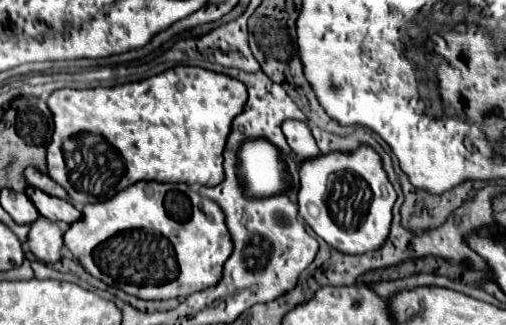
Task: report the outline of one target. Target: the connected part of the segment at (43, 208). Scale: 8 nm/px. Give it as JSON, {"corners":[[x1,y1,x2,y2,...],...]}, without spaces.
{"corners":[[34,190,30,200,34,202,34,206,38,208,38,212,48,218,48,220,60,220,60,222,76,222,82,218,82,214,68,202,68,200,60,200,60,198,54,198,54,196,48,196,44,194,42,190]]}

